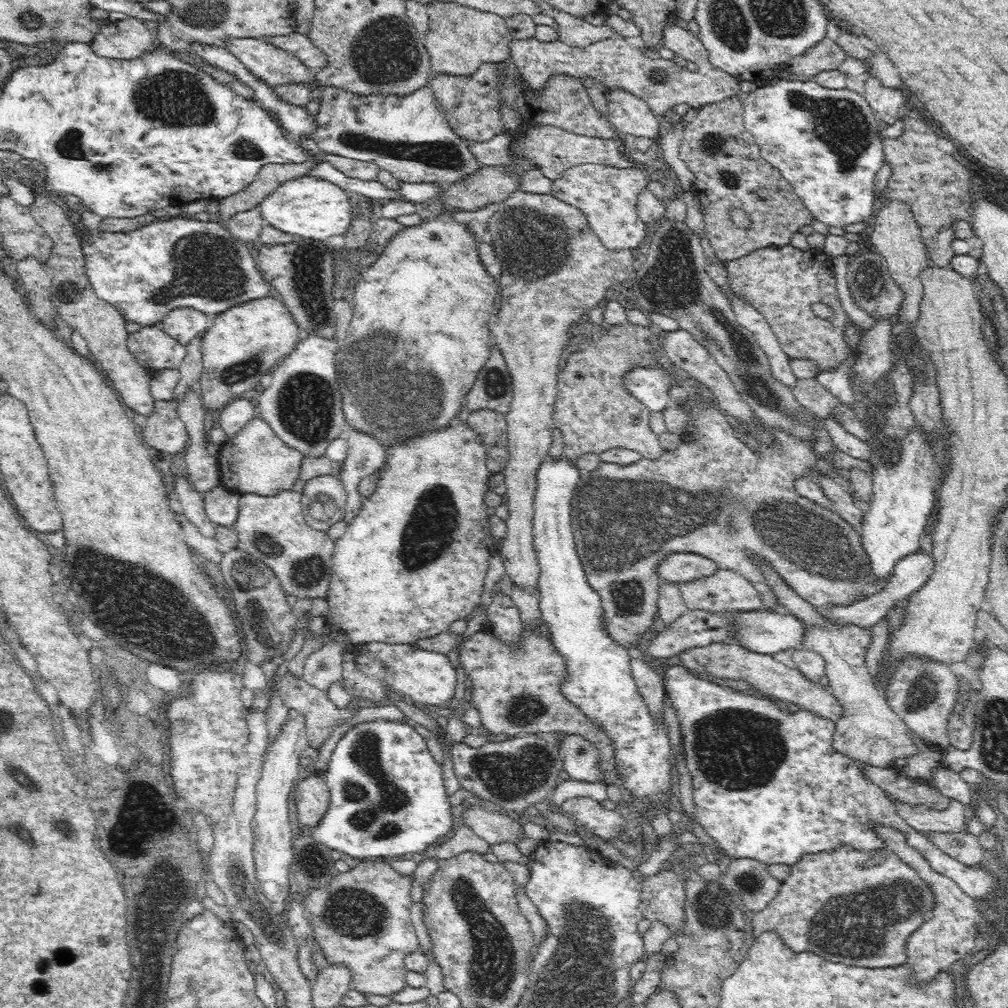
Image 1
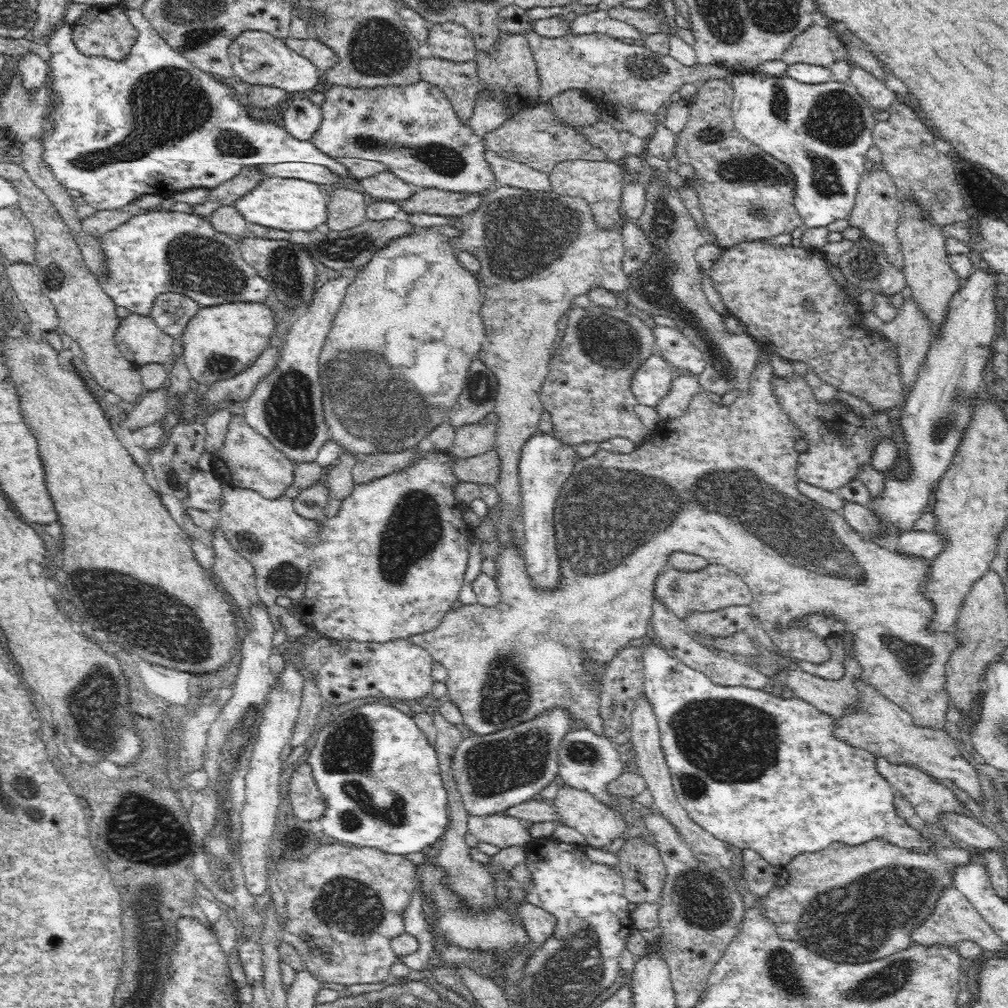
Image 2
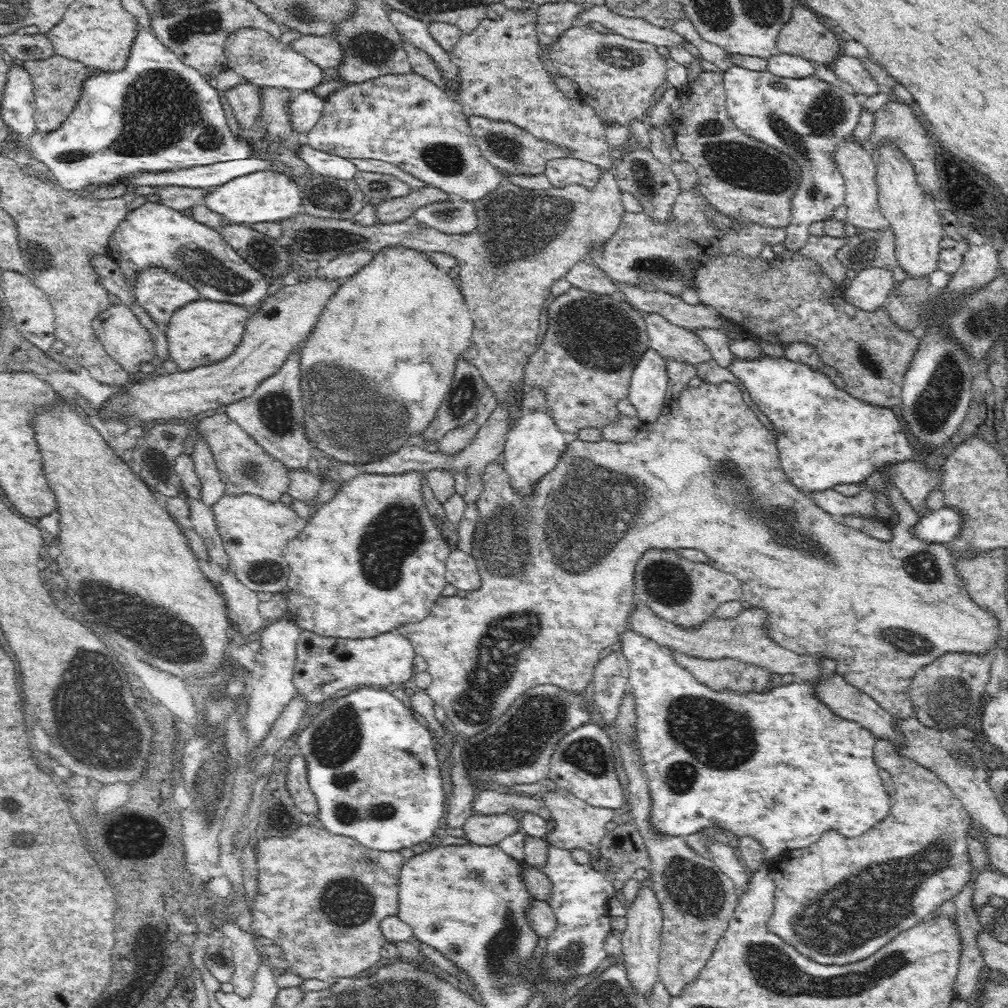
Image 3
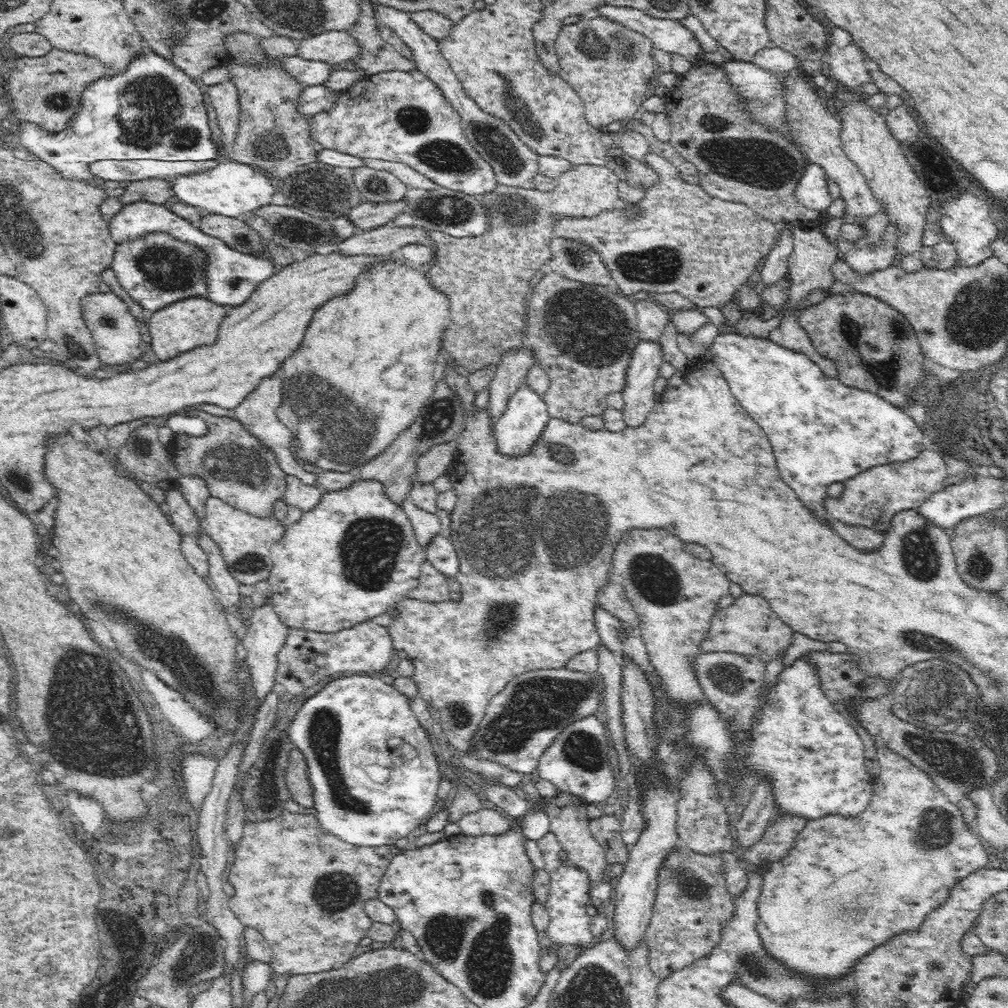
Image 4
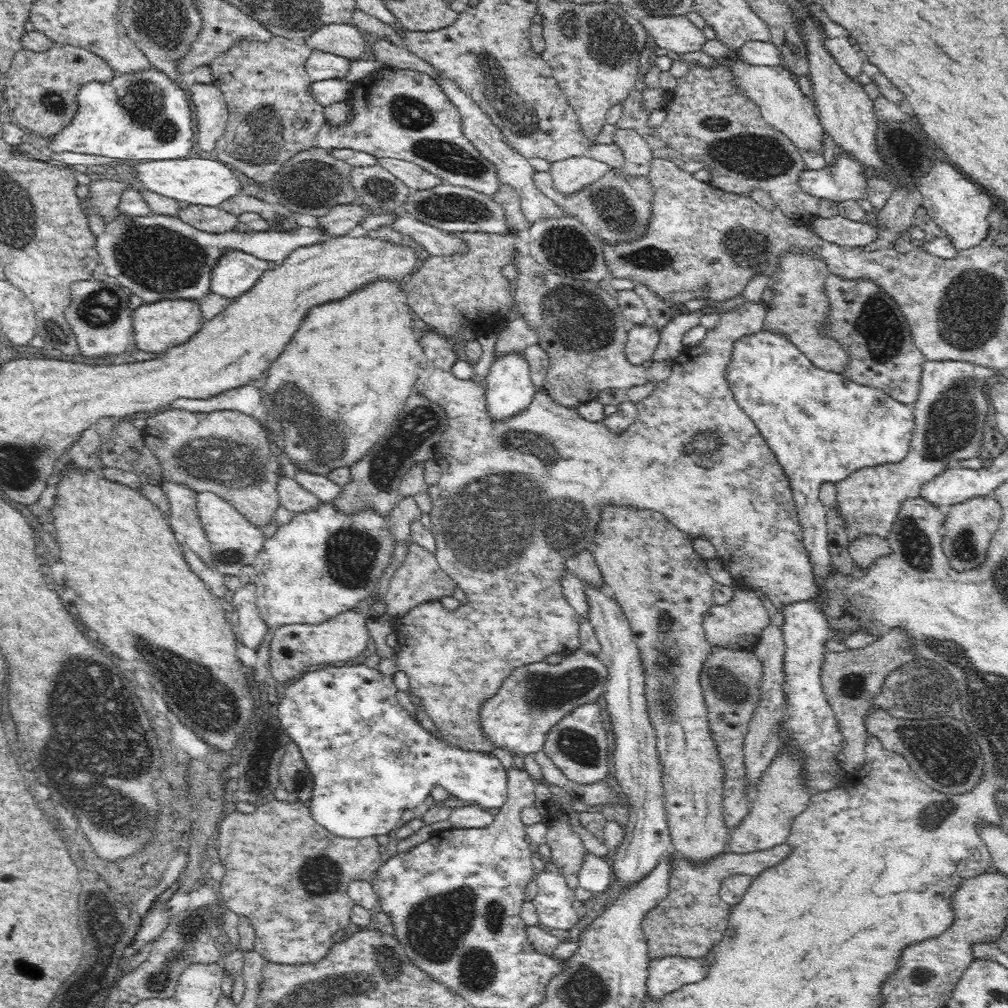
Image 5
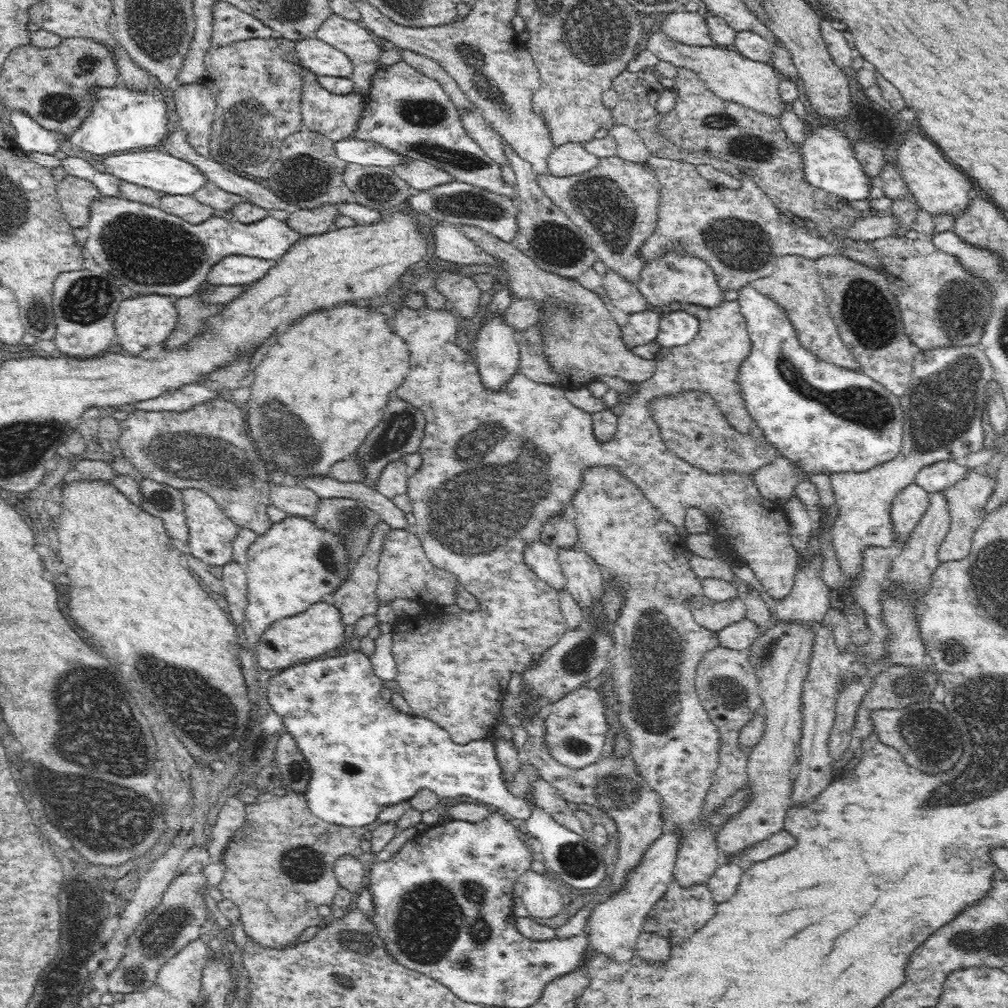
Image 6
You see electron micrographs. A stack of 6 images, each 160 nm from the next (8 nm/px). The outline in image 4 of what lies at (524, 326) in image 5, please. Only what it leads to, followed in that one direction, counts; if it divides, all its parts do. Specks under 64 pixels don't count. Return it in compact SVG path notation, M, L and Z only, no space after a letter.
M520 348L519 351L508 351L497 366L489 384L489 418L492 425L508 410L510 397L526 382L527 374L534 365L532 353Z

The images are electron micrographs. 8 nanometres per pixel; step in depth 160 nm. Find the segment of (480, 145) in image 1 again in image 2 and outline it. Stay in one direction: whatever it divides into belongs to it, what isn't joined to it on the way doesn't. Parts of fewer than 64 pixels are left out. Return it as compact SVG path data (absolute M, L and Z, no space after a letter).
M485 144L485 154L498 185L508 185L522 190L548 192L551 190L550 177L531 166L499 157Z

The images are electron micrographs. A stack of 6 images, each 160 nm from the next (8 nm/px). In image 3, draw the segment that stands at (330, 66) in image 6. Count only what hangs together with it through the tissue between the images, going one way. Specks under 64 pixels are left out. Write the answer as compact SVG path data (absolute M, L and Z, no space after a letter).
M242 29L232 32L226 42L225 54L228 58L228 68L243 77L244 82L258 86L283 88L293 93L312 91L322 82L324 76L323 70L315 63L262 29Z

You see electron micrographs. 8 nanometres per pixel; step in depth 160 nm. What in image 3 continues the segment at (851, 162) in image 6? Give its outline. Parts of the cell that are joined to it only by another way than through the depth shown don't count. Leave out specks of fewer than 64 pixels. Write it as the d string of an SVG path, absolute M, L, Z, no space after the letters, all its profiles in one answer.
M732 66L730 70L723 72L723 81L727 111L734 124L743 130L744 134L788 155L800 167L798 190L791 200L792 222L785 228L784 241L785 248L798 251L808 240L809 226L814 222L830 219L834 211L845 204L844 177L833 160L833 150L842 140L854 138L864 105L856 99L856 94L846 92L836 82L828 83L814 77L782 78L769 71L752 72L740 66Z

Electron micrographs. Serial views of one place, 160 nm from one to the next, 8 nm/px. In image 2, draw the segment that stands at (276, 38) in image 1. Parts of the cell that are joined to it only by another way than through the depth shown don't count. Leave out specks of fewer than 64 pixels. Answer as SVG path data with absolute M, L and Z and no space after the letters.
M290 36L284 38L283 41L296 53L304 55L304 58L312 62L320 72L333 70L339 62L338 55L322 41L317 41L315 38L298 39Z

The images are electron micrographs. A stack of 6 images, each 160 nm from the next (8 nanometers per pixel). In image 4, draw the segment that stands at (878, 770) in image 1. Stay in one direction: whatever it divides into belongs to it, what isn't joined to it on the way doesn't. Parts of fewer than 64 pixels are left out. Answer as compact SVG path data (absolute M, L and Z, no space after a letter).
M880 750L877 757L881 771L874 776L872 806L850 820L842 816L809 819L788 854L773 862L768 872L762 872L764 882L757 902L760 920L756 928L766 950L792 970L818 980L844 976L852 972L862 956L882 946L888 938L906 930L918 931L928 914L947 901L942 894L944 890L949 896L950 888L988 862L984 852L987 845L982 837L970 831L960 808L949 801L932 778L912 764L912 760L894 751Z

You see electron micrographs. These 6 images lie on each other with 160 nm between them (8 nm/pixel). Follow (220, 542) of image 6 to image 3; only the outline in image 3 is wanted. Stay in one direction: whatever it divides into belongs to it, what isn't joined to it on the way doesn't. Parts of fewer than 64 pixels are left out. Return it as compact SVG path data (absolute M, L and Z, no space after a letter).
M225 494L212 506L215 513L217 528L224 541L225 552L231 561L232 571L241 583L254 592L285 593L288 586L289 572L287 571L283 555L284 546L288 545L292 538L300 534L300 529L306 524L302 517L288 504L280 500L278 502L266 501L265 498L252 494L234 496Z

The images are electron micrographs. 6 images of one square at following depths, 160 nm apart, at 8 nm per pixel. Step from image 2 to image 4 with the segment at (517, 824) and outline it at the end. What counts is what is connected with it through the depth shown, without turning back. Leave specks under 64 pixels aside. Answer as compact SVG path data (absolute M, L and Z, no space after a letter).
M482 809L478 812L465 814L457 820L464 835L500 835L510 828L511 818L506 818L494 809Z

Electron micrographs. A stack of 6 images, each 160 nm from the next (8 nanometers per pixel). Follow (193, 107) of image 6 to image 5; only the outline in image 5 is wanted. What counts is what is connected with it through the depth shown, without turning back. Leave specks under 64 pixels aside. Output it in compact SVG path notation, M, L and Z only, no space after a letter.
M195 83L189 89L191 103L194 104L197 150L213 152L216 141L227 129L229 108L224 93L213 83Z

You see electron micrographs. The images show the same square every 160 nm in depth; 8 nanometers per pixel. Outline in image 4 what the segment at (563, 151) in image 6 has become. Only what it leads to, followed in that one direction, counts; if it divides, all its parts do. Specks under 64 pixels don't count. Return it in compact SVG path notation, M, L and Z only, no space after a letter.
M576 165L557 178L557 185L548 192L536 188L518 188L497 184L492 192L478 197L487 208L489 227L478 236L456 238L445 232L427 230L434 241L435 260L428 271L429 284L441 290L450 301L451 317L442 342L446 352L458 362L467 374L500 364L508 351L519 351L524 341L524 319L527 311L527 294L532 292L530 281L540 270L546 269L553 259L551 242L556 238L554 226L560 219L592 218L623 209L619 196L619 178L607 166Z

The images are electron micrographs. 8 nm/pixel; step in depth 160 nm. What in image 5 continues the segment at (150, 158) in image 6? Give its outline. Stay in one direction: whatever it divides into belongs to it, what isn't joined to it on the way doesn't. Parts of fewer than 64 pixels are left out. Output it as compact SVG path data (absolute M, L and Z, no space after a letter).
M192 156L181 159L135 161L134 172L143 188L177 200L182 205L210 206L222 209L223 202L242 195L248 180L222 161Z

